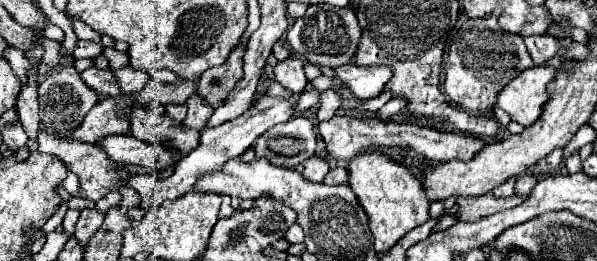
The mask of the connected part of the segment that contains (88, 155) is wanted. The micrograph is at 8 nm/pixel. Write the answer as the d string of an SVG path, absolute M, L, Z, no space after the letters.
M47 131L38 133L38 149L40 153L50 154L58 157L72 173L76 173L80 177L80 199L90 199L90 201L98 201L102 199L112 187L120 187L124 183L124 179L128 177L126 171L118 169L118 163L112 163L106 159L106 155L100 151L100 147L78 141L78 139L66 139L66 137L58 137Z

